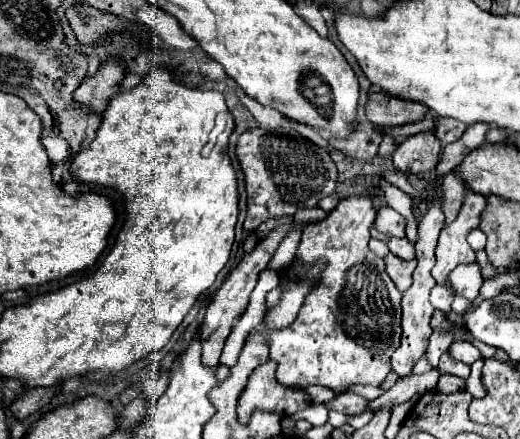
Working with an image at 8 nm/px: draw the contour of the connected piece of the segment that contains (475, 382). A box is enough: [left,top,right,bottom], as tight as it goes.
[466,359,486,399]

